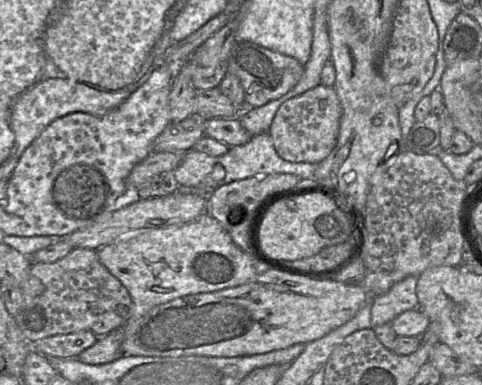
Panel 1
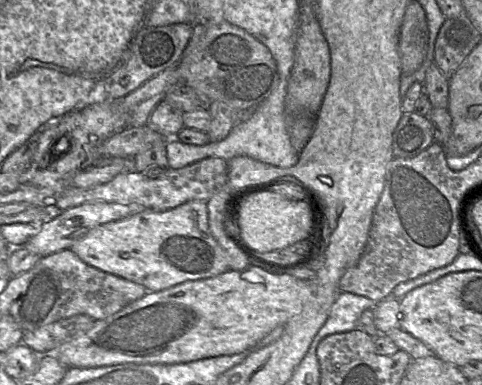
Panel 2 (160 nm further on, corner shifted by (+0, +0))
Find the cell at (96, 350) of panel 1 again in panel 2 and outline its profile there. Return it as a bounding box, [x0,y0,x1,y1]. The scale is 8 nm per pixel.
[71,201,229,292]

